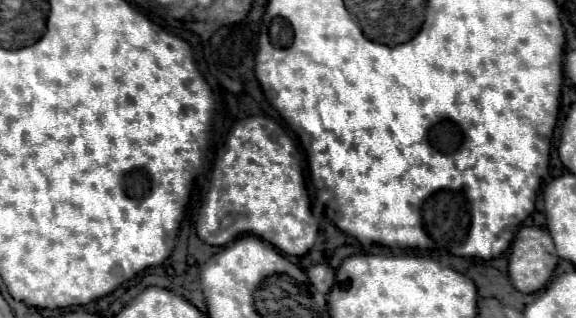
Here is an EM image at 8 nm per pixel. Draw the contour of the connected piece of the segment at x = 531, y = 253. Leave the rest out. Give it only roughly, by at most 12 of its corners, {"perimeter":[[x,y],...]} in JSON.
{"perimeter":[[521,227],[509,277],[521,293],[551,279],[559,257],[541,227]]}

